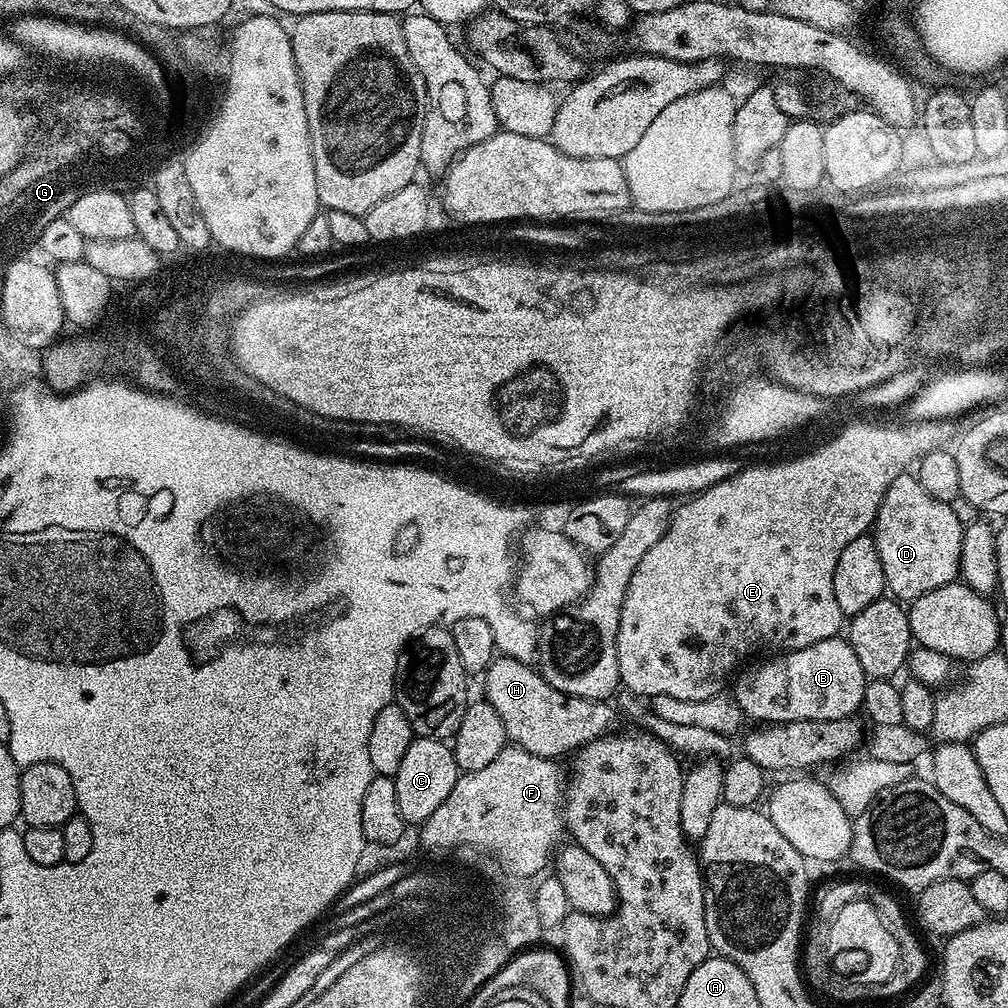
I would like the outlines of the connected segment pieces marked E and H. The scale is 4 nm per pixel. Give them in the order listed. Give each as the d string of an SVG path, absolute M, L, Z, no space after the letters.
M939 420L922 421L920 423L901 422L897 428L887 428L884 424L852 424L844 428L829 444L800 456L797 460L784 460L781 464L764 464L761 468L745 467L735 476L720 481L708 489L695 493L685 499L684 505L677 507L672 513L672 521L668 523L666 534L646 550L642 562L638 562L638 570L630 578L630 586L626 586L626 598L622 602L622 614L618 626L618 670L621 685L629 688L636 696L651 698L658 694L670 694L670 698L682 698L690 702L705 700L711 696L719 696L725 691L724 683L728 675L747 658L751 652L768 652L771 648L794 652L808 647L823 639L839 637L846 624L844 612L834 599L834 566L838 566L838 554L854 542L854 538L865 535L876 523L878 506L894 478L913 467L914 462L935 448L941 447L948 436L948 424Z
M497 655L488 671L483 673L483 680L483 699L498 710L498 718L502 718L502 726L506 726L509 741L530 754L538 754L547 760L567 757L577 748L613 731L616 712L611 703L567 696L554 690L554 686L544 681L531 663Z

